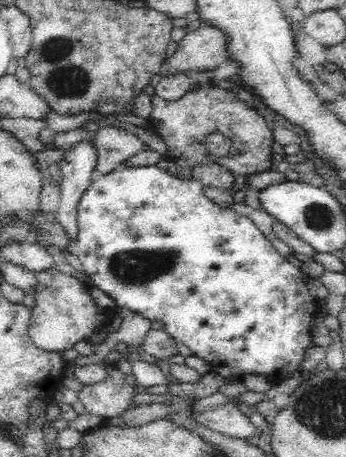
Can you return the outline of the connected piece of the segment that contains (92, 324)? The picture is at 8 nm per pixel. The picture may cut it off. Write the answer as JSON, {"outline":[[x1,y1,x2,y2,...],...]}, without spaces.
{"outline":[[55,269,41,270,33,275,34,304,31,306,28,336,37,348,61,353,61,350,71,350,79,341,91,341,93,334,106,331,111,311,97,305,85,282]]}

